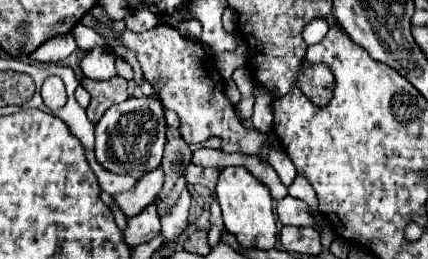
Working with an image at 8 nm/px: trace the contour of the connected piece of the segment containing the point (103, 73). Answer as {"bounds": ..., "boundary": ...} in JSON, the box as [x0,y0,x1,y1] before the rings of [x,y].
{"bounds":[82,47,116,79],"boundary":[[[96,47],[82,59],[82,73],[90,79],[112,79],[116,75],[116,69],[112,65],[112,51],[106,51],[106,47]]]}

